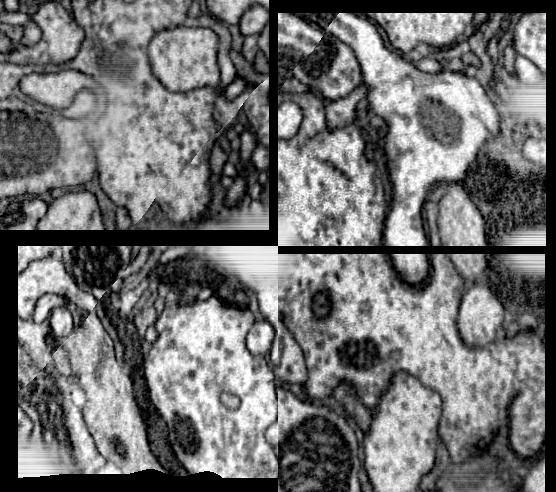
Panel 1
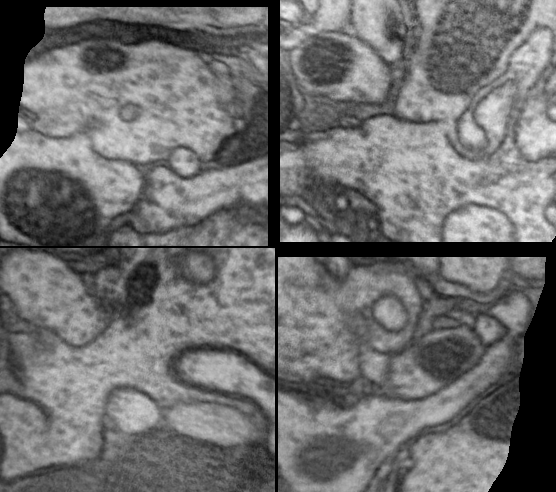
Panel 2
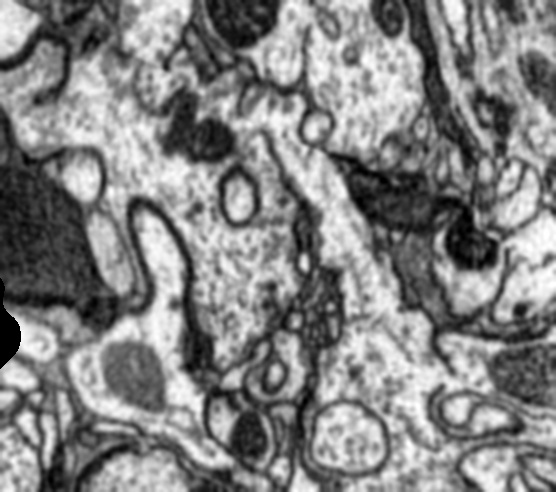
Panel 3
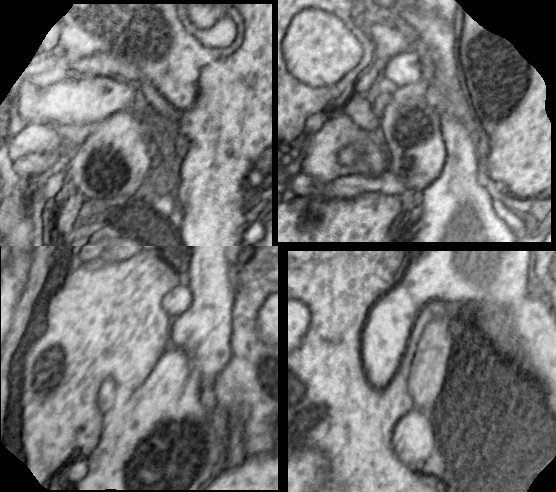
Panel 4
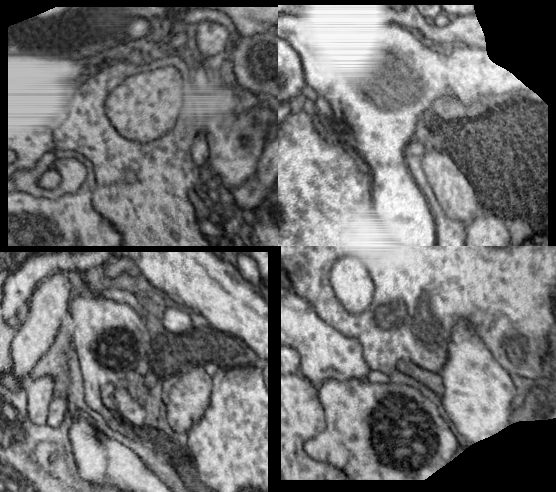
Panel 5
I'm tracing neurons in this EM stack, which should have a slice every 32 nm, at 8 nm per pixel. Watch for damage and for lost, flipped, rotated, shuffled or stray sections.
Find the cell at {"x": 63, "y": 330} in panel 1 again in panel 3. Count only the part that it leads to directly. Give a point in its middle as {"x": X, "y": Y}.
{"x": 485, "y": 169}

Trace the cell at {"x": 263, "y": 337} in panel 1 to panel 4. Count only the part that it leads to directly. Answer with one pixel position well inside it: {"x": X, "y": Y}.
{"x": 178, "y": 301}

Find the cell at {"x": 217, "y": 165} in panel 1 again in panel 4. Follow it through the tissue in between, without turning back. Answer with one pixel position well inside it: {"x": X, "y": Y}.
{"x": 266, "y": 163}

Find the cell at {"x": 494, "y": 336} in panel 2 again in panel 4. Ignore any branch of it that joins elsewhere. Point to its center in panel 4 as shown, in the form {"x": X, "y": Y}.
{"x": 405, "y": 69}

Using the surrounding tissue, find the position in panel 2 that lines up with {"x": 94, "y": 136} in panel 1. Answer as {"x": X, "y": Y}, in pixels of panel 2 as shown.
{"x": 435, "y": 128}

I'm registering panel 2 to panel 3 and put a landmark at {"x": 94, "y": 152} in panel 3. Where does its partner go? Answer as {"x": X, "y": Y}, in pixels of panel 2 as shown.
{"x": 114, "y": 393}

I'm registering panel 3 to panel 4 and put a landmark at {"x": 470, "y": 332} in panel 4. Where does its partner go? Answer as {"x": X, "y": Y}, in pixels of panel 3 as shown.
{"x": 92, "y": 296}

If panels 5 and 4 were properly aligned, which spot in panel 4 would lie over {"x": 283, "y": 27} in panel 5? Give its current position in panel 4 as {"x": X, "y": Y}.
{"x": 457, "y": 148}

